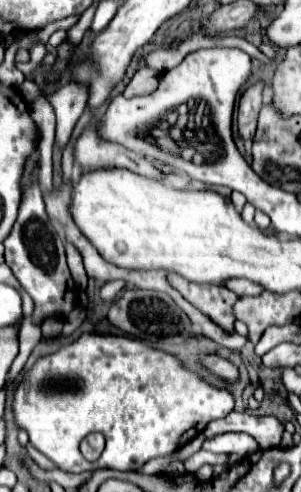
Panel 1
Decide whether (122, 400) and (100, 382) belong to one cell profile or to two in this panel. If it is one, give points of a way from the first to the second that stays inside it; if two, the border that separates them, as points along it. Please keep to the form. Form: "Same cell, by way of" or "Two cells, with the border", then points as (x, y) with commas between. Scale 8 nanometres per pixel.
Same cell, by way of (98, 393)

